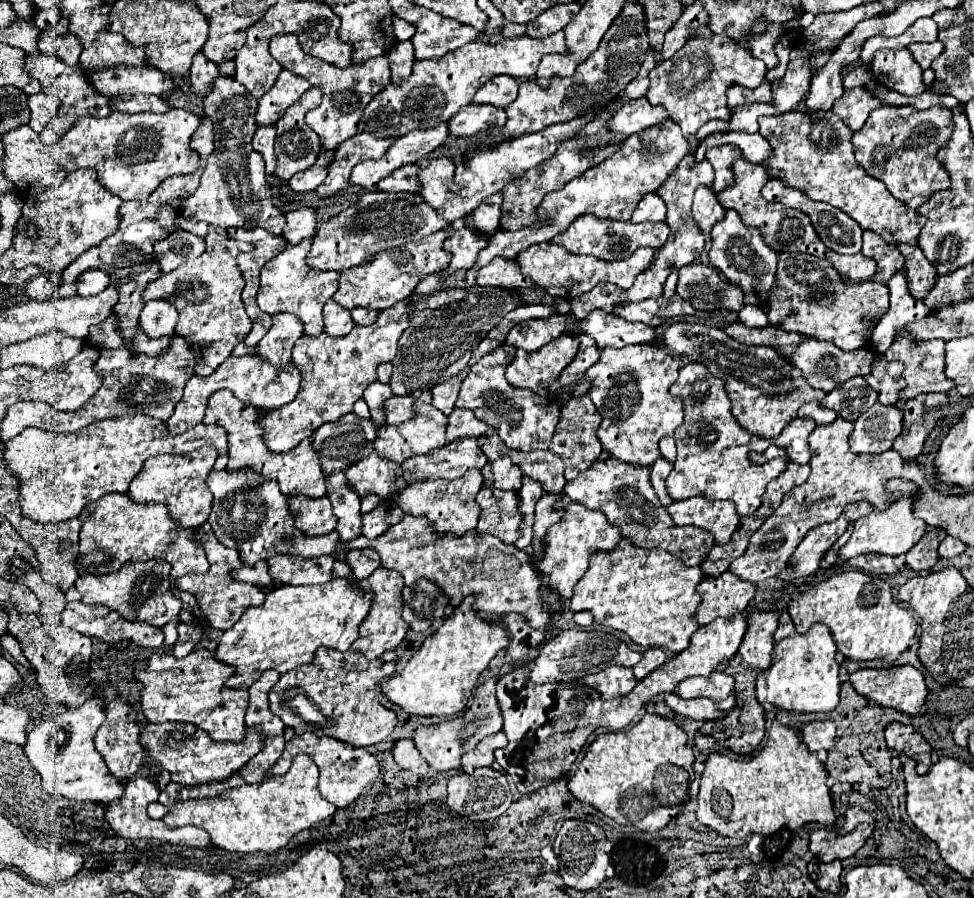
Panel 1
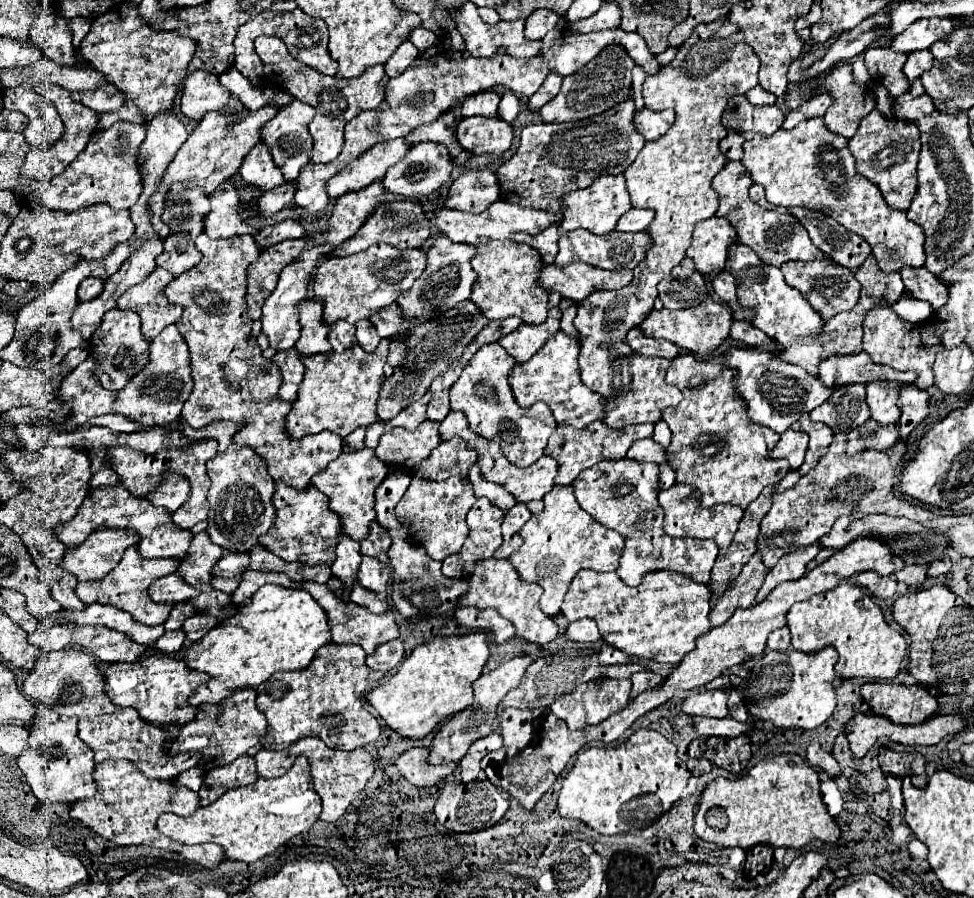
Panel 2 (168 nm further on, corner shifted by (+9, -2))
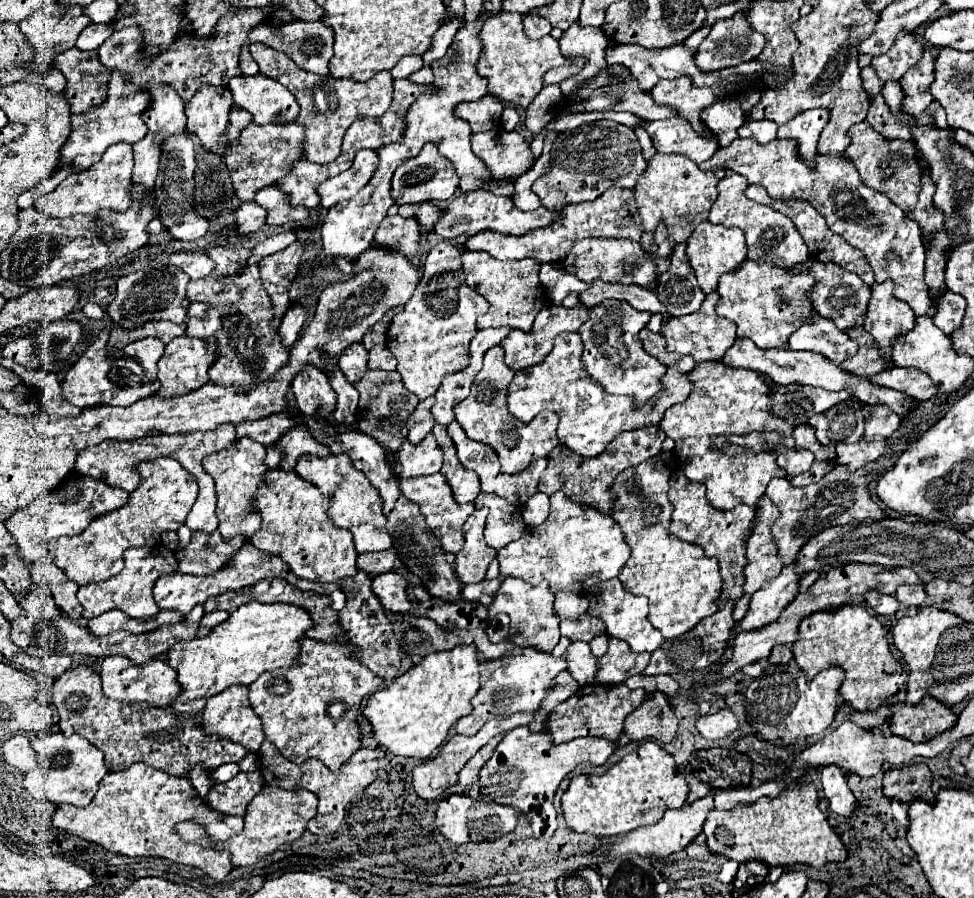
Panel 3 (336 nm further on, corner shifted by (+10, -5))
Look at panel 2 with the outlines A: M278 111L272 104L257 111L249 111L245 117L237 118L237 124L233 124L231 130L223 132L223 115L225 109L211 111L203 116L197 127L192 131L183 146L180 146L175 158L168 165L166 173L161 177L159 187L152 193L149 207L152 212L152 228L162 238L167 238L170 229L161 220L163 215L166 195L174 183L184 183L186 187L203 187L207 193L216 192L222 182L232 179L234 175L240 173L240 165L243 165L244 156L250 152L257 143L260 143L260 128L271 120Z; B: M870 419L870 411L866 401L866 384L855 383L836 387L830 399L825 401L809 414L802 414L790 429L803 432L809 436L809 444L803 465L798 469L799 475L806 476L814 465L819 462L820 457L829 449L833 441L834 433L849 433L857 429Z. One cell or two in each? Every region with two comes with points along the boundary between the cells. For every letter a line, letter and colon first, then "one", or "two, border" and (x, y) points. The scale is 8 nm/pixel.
A: one
B: two, border (809, 414), (808, 416), (812, 421), (822, 422), (834, 432)

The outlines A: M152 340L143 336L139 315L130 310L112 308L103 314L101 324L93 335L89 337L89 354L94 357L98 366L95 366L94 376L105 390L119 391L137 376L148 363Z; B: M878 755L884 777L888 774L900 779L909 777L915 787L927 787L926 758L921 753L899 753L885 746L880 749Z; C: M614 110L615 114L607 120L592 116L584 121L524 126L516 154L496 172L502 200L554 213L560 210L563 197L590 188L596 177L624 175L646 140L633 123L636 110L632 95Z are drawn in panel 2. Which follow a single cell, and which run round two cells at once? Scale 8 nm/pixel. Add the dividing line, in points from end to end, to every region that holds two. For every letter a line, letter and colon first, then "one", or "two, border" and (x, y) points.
A: one
B: one
C: one

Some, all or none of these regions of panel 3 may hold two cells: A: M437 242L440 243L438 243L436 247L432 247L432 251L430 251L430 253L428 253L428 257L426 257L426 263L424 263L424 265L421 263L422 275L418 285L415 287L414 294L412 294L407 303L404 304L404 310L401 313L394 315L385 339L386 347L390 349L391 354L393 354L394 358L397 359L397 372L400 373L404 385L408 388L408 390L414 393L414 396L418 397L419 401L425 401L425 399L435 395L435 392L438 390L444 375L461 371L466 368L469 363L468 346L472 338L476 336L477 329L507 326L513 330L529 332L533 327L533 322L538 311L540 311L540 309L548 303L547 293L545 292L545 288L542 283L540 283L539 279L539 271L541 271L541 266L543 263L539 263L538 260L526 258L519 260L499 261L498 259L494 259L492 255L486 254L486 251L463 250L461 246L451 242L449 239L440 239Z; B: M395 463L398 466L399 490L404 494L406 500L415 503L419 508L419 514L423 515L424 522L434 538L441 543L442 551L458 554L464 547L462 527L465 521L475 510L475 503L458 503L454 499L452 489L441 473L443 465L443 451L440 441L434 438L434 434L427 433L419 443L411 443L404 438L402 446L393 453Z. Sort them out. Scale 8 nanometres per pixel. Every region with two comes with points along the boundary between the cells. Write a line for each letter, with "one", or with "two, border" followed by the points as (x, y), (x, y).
A: two, border (463, 250), (461, 268), (465, 281), (488, 304), (487, 310), (476, 319), (477, 328)
B: two, border (438, 473), (433, 472), (431, 474), (399, 478)

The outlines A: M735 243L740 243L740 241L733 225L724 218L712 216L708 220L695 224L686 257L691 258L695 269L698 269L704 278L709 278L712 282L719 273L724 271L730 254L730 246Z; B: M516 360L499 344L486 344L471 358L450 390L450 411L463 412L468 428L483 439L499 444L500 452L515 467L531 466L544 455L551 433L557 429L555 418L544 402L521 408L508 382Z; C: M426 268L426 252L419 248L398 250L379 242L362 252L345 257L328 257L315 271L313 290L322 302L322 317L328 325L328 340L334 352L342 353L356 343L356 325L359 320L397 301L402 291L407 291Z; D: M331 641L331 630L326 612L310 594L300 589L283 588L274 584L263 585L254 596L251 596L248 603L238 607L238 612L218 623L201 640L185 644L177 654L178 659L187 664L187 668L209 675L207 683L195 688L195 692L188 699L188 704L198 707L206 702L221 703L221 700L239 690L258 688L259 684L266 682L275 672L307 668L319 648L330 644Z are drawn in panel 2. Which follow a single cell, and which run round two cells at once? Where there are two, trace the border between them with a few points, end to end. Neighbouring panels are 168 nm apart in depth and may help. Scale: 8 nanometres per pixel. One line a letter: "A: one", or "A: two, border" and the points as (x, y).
A: one
B: one
C: two, border (328, 325), (338, 319), (355, 325)
D: one

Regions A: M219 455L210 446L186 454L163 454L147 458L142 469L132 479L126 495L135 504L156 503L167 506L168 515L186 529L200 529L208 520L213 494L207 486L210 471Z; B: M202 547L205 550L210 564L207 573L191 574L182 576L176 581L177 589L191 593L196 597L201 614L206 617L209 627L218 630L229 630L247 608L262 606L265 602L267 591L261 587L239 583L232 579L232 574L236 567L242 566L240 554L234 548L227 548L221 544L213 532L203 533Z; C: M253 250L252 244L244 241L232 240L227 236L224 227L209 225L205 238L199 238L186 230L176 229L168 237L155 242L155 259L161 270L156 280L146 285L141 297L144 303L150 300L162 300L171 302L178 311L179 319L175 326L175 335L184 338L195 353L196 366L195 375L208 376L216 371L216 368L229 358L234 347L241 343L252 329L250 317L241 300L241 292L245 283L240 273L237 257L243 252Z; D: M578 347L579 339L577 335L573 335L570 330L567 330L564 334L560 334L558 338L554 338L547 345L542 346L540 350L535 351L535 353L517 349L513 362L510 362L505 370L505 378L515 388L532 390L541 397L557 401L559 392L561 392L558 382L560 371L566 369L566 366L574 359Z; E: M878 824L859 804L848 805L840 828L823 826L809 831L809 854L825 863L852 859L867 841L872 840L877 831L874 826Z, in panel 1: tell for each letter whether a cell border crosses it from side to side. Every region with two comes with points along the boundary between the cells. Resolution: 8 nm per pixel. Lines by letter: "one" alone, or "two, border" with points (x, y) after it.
A: one
B: one
C: two, border (203, 238), (204, 249), (199, 255), (184, 261), (170, 271), (161, 273)
D: one
E: one

